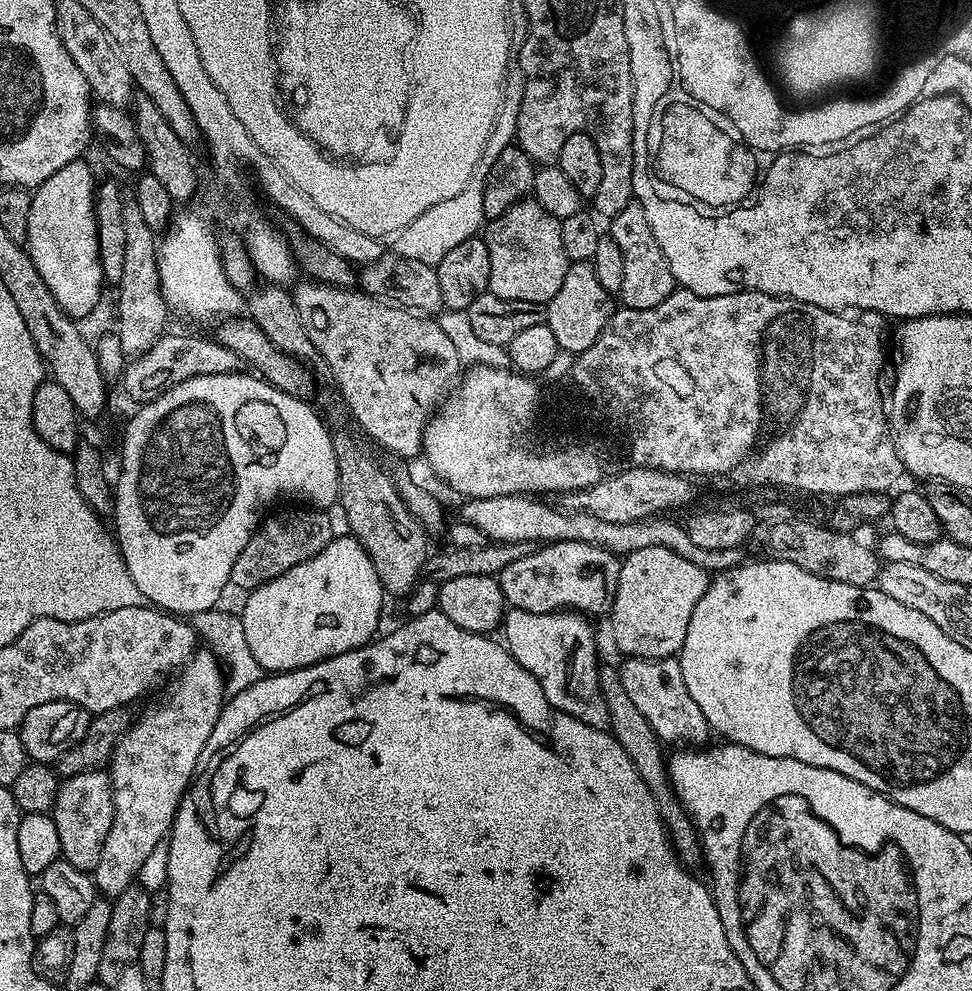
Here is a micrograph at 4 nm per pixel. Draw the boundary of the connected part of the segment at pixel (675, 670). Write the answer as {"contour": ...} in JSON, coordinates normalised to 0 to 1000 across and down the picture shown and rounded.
{"contour":[[[647,662],[637,671],[640,692],[644,692],[644,700],[652,707],[652,712],[660,719],[660,725],[669,729],[673,741],[684,752],[720,753],[730,736],[722,716],[718,716],[718,708],[710,704],[710,696],[706,696],[706,684],[702,684],[702,672],[695,662],[659,666],[657,662]]]}

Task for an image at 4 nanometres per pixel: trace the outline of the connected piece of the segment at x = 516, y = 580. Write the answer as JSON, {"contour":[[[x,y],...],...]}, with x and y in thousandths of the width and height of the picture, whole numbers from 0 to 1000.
{"contour":[[[576,545],[572,549],[561,548],[540,562],[533,563],[516,574],[512,586],[520,606],[530,617],[562,620],[592,616],[602,623],[610,624],[624,623],[629,619],[637,578],[638,565],[633,557],[624,557],[613,549]]]}

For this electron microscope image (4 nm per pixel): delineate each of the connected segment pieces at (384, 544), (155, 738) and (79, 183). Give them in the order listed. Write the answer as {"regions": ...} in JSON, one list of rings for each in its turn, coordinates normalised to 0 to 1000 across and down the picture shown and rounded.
{"regions":[[[[343,439],[344,462],[348,466],[348,486],[350,498],[348,508],[356,511],[356,523],[360,527],[362,540],[369,545],[371,551],[381,559],[381,567],[385,567],[385,575],[391,584],[396,598],[400,602],[416,603],[427,593],[429,586],[433,584],[436,569],[442,560],[440,554],[441,542],[436,532],[429,527],[420,517],[419,511],[414,507],[412,496],[407,493],[407,484],[399,481],[399,476],[382,460],[374,456],[374,452],[362,440]]],[[[211,657],[198,659],[198,664],[176,683],[177,691],[173,699],[162,710],[154,711],[145,723],[141,721],[135,735],[119,751],[113,768],[117,825],[113,842],[109,842],[109,854],[105,854],[105,866],[101,866],[97,881],[99,899],[104,905],[118,906],[126,902],[126,898],[137,895],[150,871],[150,865],[158,859],[158,854],[170,851],[177,839],[177,827],[181,824],[185,807],[202,780],[202,771],[220,737],[220,729],[224,729],[226,718],[230,715],[231,675],[217,657]]],[[[85,160],[72,163],[60,172],[60,176],[51,176],[47,184],[43,184],[32,195],[29,239],[27,251],[34,262],[43,284],[50,290],[51,297],[59,303],[60,309],[72,320],[91,319],[99,311],[103,303],[103,290],[108,290],[105,268],[102,260],[102,240],[99,231],[98,202],[101,182],[95,179],[95,170],[86,165]]]]}

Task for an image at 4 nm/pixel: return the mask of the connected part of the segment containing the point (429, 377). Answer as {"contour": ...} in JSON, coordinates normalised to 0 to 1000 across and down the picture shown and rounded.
{"contour":[[[320,281],[310,282],[303,288],[302,302],[307,318],[311,321],[311,329],[315,329],[317,343],[323,345],[326,360],[330,364],[333,362],[337,366],[337,371],[342,374],[342,379],[346,382],[346,387],[350,391],[350,396],[354,399],[355,406],[358,407],[359,418],[397,455],[404,456],[407,460],[431,461],[436,451],[436,435],[438,434],[440,425],[444,423],[453,409],[460,404],[462,396],[465,395],[467,388],[475,378],[475,364],[471,353],[467,353],[467,345],[463,345],[463,340],[455,333],[453,326],[448,322],[441,321],[439,318],[429,317],[419,311],[413,311],[412,308],[404,307],[398,302],[390,299],[381,299],[373,293],[367,293],[366,291],[345,291],[342,287],[330,287],[329,284]]]}

